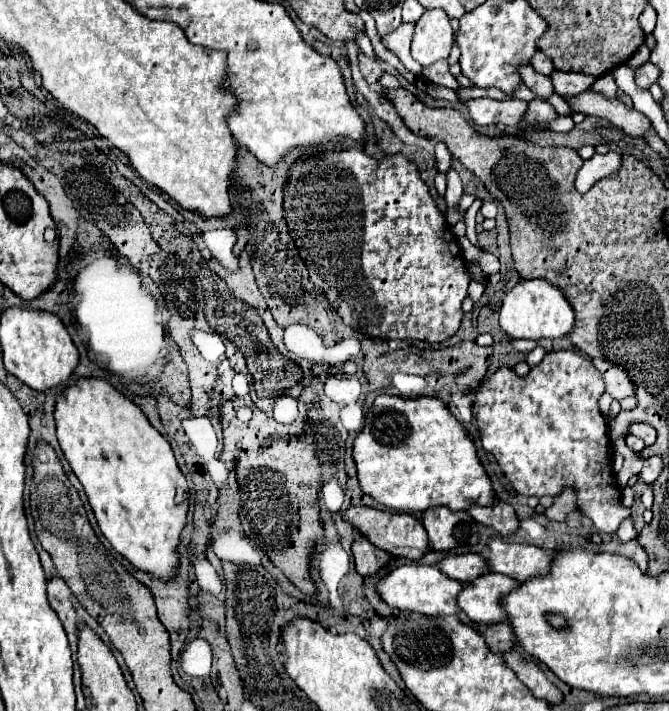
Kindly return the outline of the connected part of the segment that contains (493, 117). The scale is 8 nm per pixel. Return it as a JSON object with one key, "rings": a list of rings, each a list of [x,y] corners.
{"rings":[[[474,98],[474,100],[466,100],[464,104],[470,112],[470,118],[478,126],[500,124],[500,122],[504,126],[516,126],[526,110],[526,102],[518,98],[508,98],[508,100]]]}

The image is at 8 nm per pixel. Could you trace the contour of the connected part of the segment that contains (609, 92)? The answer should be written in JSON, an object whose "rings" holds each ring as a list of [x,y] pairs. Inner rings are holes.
{"rings":[[[604,74],[604,76],[600,76],[590,88],[588,88],[590,92],[602,92],[604,96],[608,96],[608,98],[616,98],[616,82],[614,82],[614,78],[612,78],[612,74]]]}

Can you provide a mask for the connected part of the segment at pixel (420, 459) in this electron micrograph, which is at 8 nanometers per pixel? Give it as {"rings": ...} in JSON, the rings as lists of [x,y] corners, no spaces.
{"rings":[[[380,394],[366,414],[362,432],[356,436],[354,462],[362,490],[378,504],[398,512],[424,512],[436,506],[448,506],[452,512],[462,512],[470,510],[472,504],[494,506],[498,502],[492,482],[476,454],[472,436],[438,398],[422,396],[404,400],[400,396]]]}

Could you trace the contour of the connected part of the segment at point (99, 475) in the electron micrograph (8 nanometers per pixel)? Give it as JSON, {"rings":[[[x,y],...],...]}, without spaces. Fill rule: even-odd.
{"rings":[[[90,378],[68,386],[56,400],[56,436],[60,448],[84,486],[96,522],[112,548],[122,554],[136,570],[150,574],[154,580],[172,582],[180,568],[178,544],[188,516],[190,488],[186,476],[180,472],[168,440],[150,426],[142,410],[126,396],[116,392],[106,380]]]}

